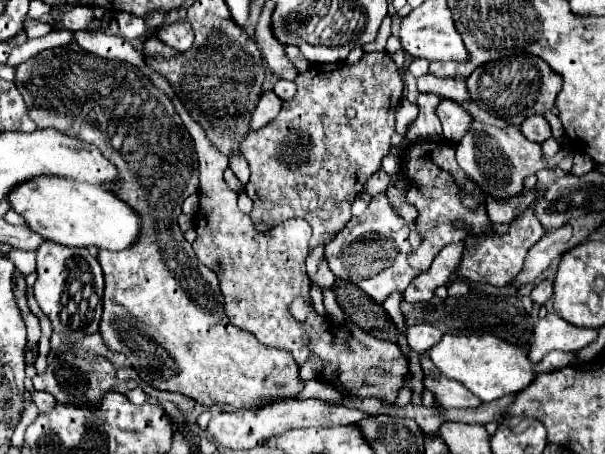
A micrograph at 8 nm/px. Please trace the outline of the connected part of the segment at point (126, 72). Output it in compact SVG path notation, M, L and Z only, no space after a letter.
M64 46L62 52L40 52L32 60L20 64L16 68L16 86L38 128L56 128L68 136L92 142L116 164L118 172L122 172L122 188L112 190L122 200L128 200L142 216L142 236L134 248L128 248L126 252L100 250L98 254L105 282L100 322L104 344L114 352L122 352L138 376L154 388L180 392L202 406L218 406L222 412L240 408L258 410L268 402L296 398L304 386L298 364L288 352L266 348L258 344L252 334L232 326L224 314L224 296L218 288L216 274L196 258L176 224L182 202L192 192L198 192L198 166L194 142L170 98L164 92L158 92L136 66L116 66L110 60L102 60L74 46Z

